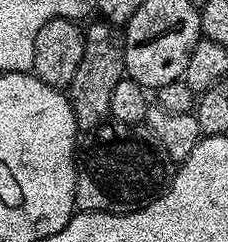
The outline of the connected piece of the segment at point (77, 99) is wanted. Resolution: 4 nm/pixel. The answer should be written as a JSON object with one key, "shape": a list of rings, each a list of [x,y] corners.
{"shape":[[[109,23],[97,24],[85,26],[84,59],[80,59],[80,67],[76,67],[76,75],[68,87],[74,121],[82,131],[94,129],[102,120],[110,117],[112,87],[124,80],[126,71],[126,65],[122,61],[123,34]]]}

